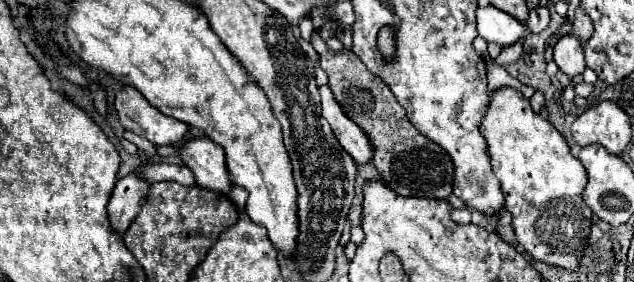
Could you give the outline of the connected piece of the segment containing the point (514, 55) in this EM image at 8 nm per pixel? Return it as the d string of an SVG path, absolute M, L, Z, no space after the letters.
M519 40L519 42L511 44L511 46L505 46L505 48L501 50L499 58L495 58L493 62L501 64L501 66L505 66L505 64L511 64L511 62L517 62L517 60L519 60L519 56L521 56L521 52L523 52L523 48L521 48L521 40Z

